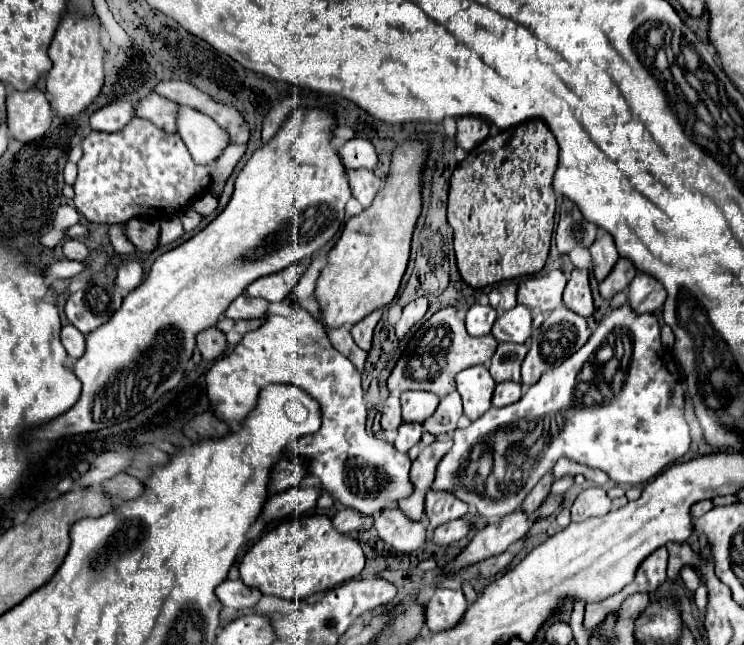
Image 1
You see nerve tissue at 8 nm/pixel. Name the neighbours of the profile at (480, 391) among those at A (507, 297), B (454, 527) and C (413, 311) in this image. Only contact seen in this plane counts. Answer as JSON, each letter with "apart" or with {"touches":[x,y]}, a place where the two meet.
{"A":"apart","B":"apart","C":"apart"}

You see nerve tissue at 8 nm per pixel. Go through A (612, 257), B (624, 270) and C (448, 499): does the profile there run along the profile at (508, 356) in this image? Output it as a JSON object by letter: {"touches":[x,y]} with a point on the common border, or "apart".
{"A":"apart","B":"apart","C":"apart"}

